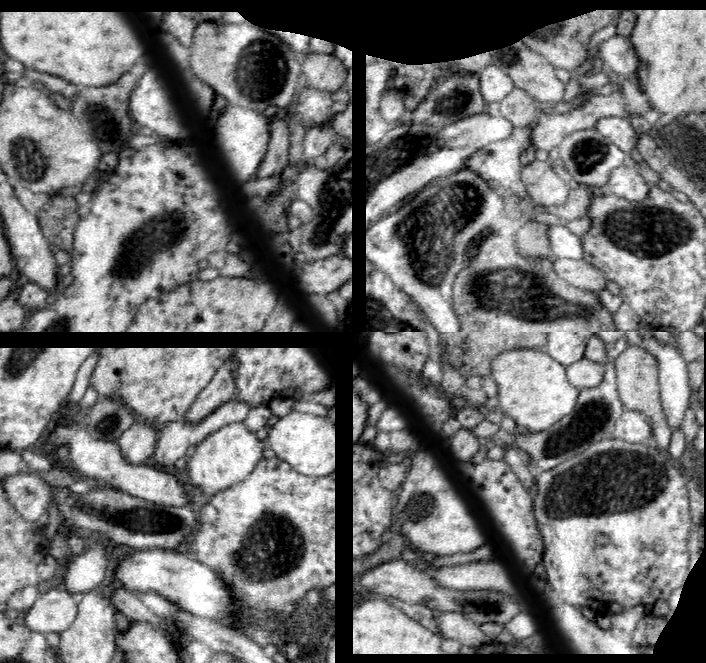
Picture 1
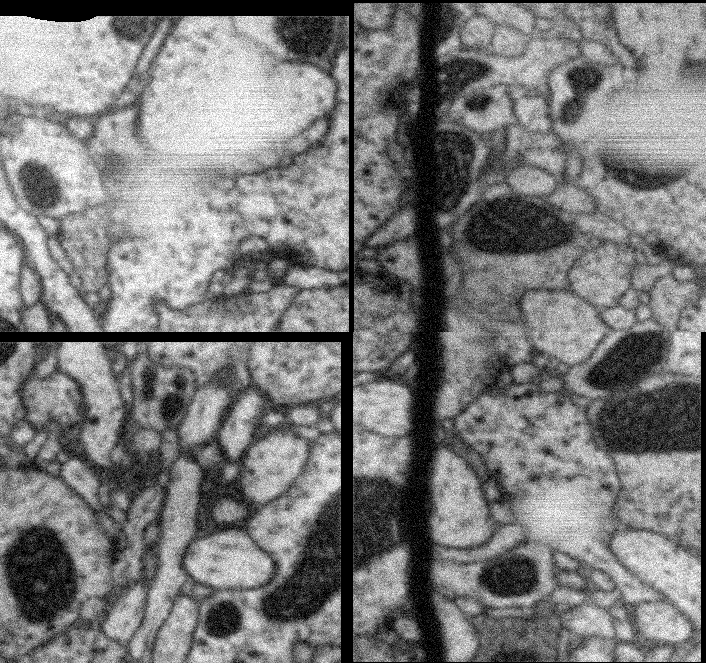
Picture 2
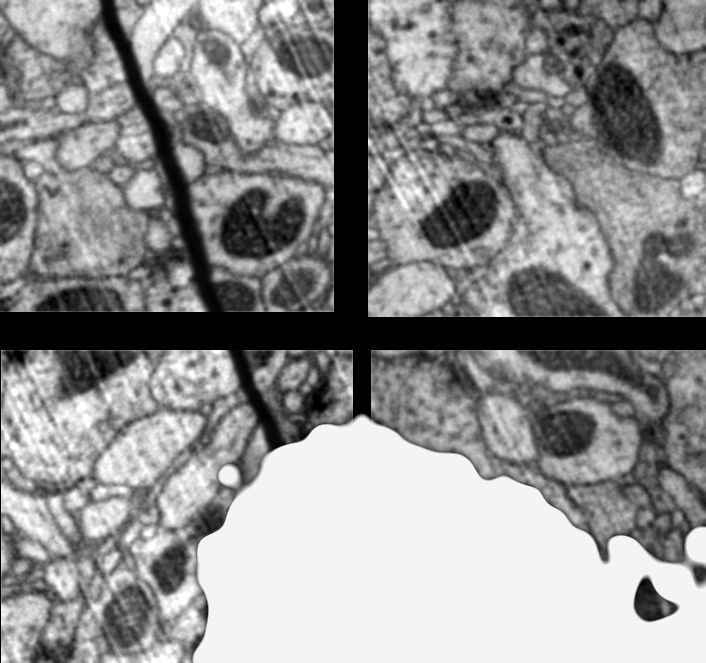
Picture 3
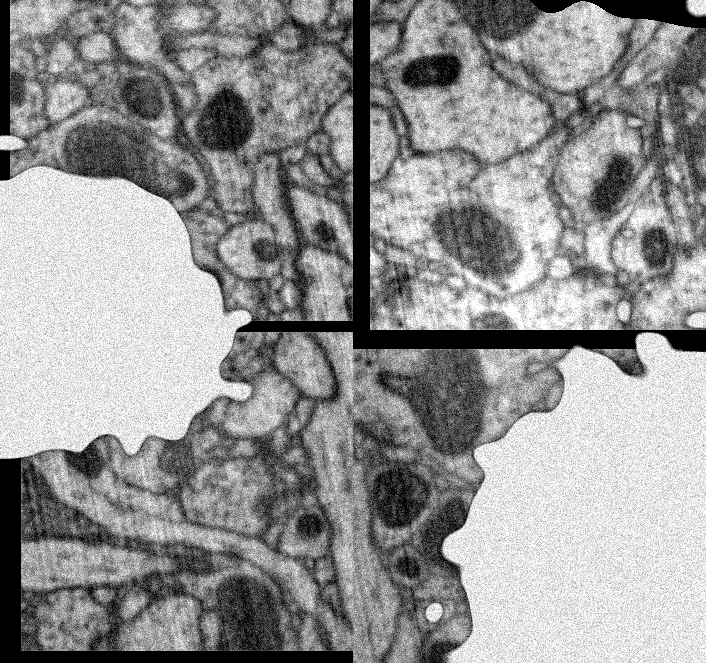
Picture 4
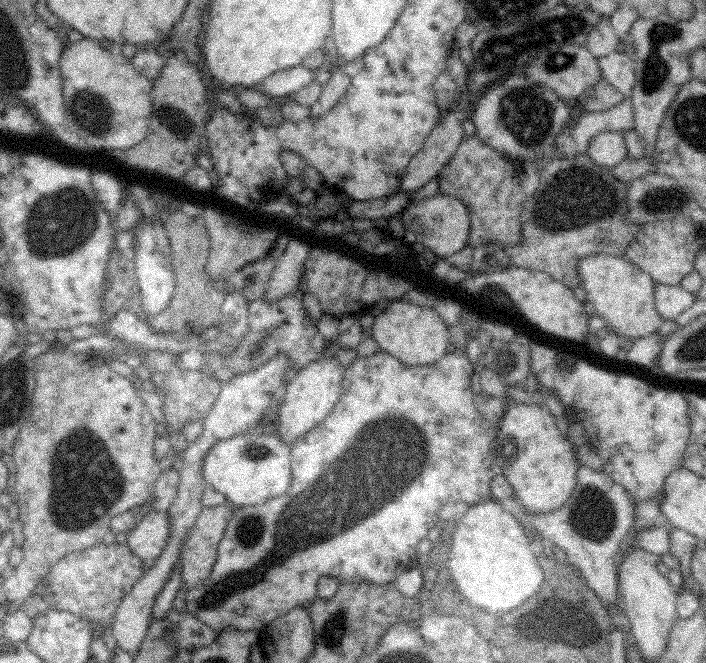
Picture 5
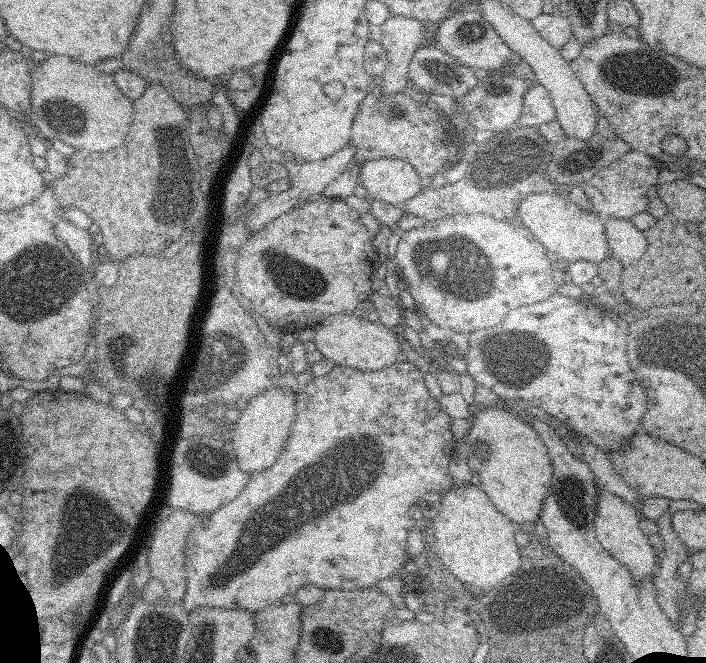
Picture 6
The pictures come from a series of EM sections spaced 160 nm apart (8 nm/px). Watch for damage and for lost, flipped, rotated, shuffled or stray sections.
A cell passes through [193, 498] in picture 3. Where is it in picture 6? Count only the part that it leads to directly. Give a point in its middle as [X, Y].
[617, 523]

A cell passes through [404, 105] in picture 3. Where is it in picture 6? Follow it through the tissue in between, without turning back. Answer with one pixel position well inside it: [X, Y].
[386, 124]

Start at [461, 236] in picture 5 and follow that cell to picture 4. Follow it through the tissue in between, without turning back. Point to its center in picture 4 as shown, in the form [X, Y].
[250, 249]

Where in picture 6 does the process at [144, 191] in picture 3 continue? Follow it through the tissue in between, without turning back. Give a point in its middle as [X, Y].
[626, 242]

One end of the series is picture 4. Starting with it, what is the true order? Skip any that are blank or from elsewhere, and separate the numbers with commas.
4, 1, 2, 5, 6, 3

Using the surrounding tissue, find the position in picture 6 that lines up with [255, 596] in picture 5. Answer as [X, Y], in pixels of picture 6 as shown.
[242, 603]

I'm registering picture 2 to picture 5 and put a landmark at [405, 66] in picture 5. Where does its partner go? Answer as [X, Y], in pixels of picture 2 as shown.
[336, 127]

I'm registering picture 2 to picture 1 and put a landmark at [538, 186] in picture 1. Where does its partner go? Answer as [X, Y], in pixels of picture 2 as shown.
[553, 128]

